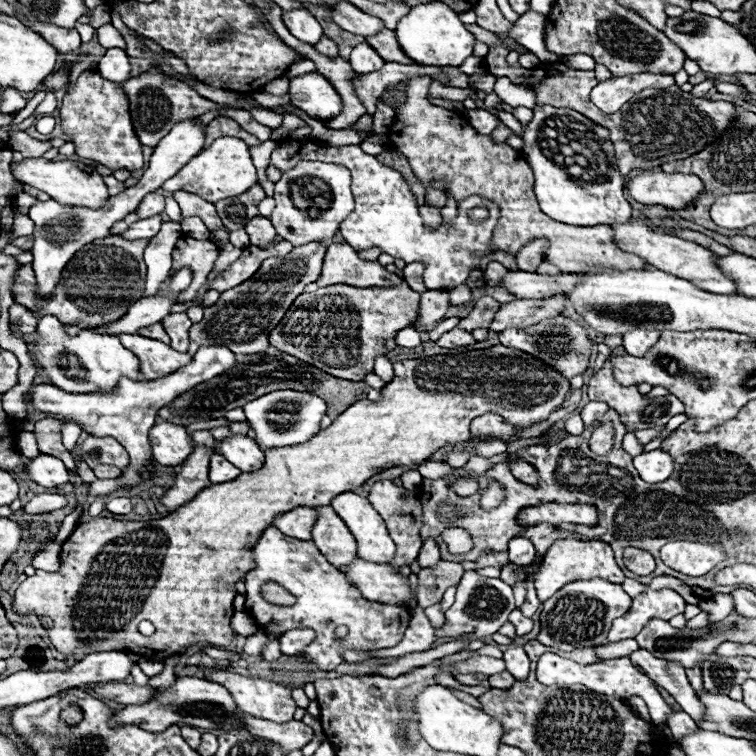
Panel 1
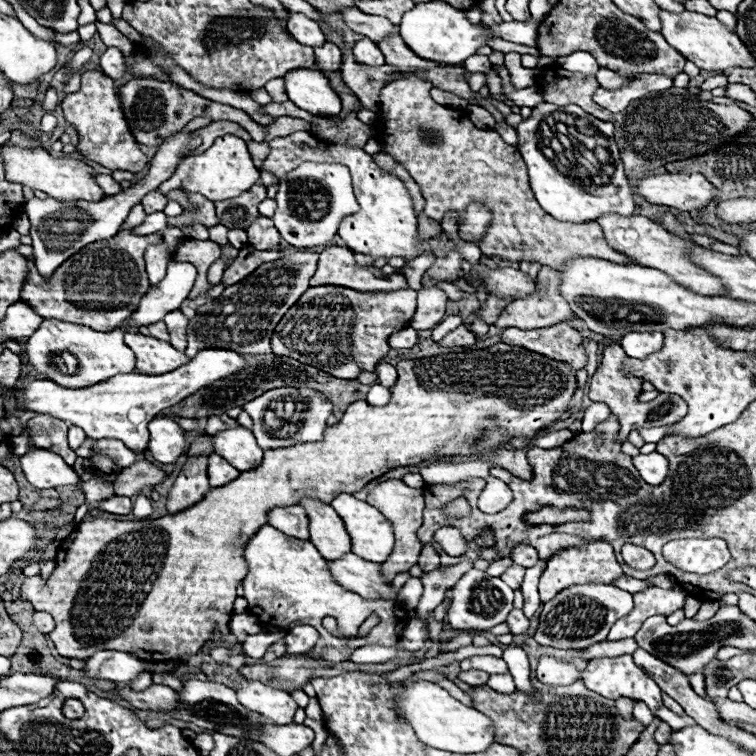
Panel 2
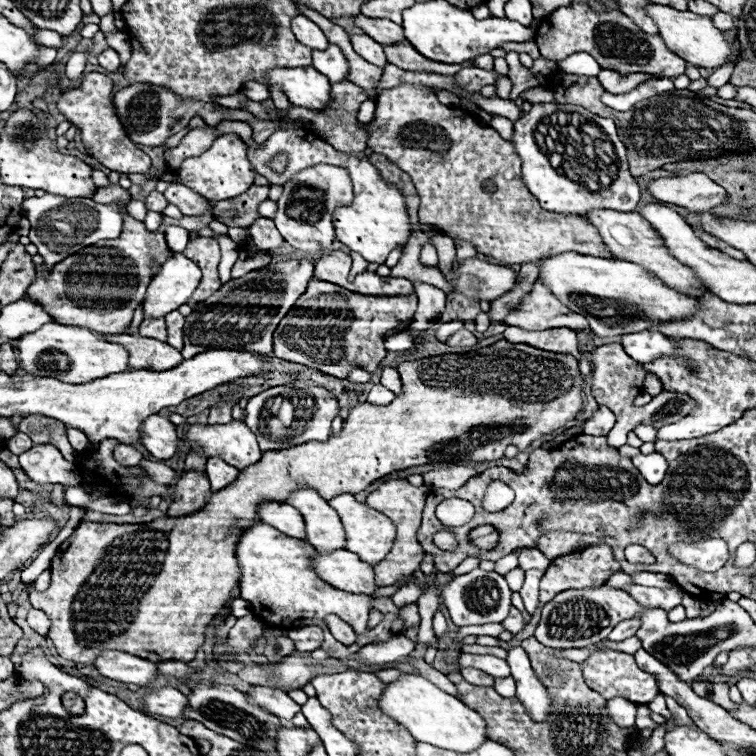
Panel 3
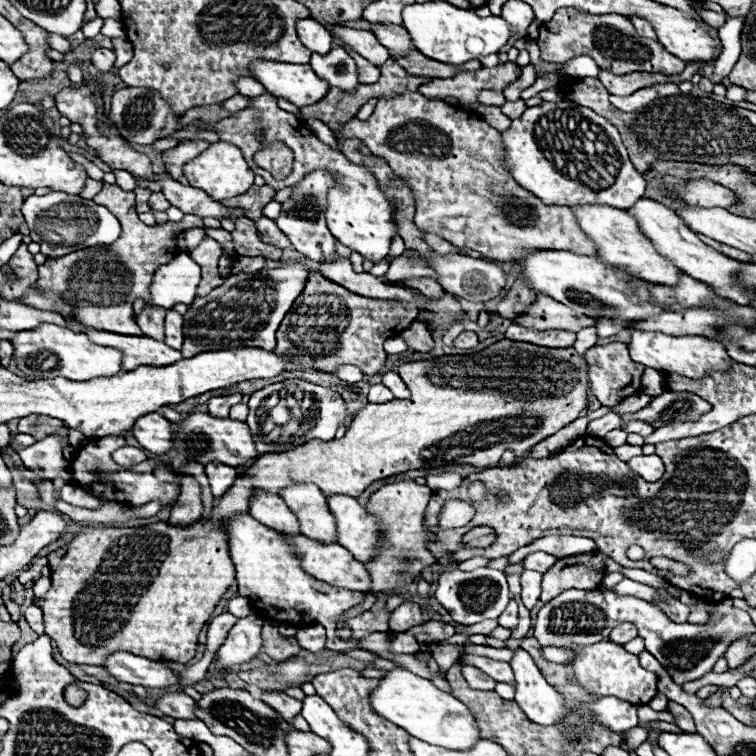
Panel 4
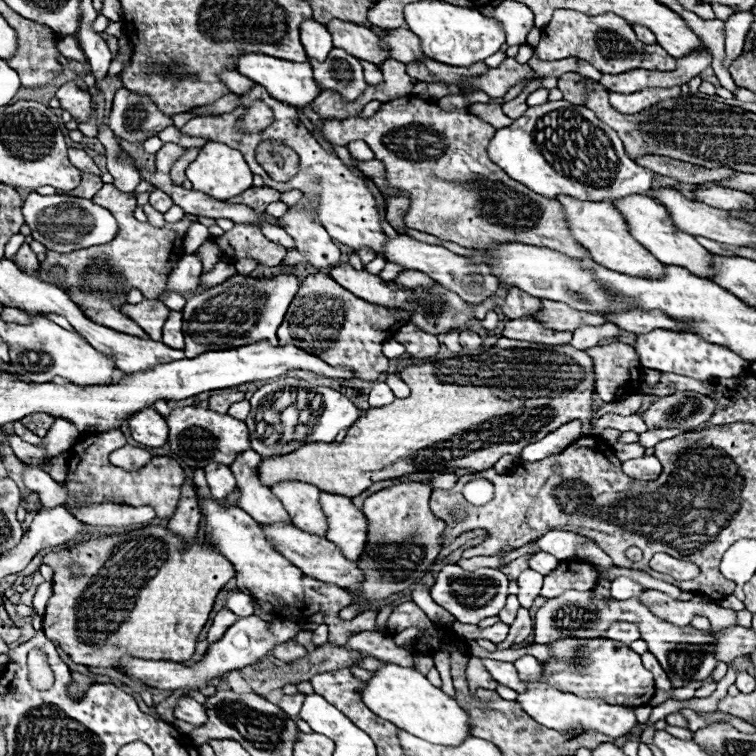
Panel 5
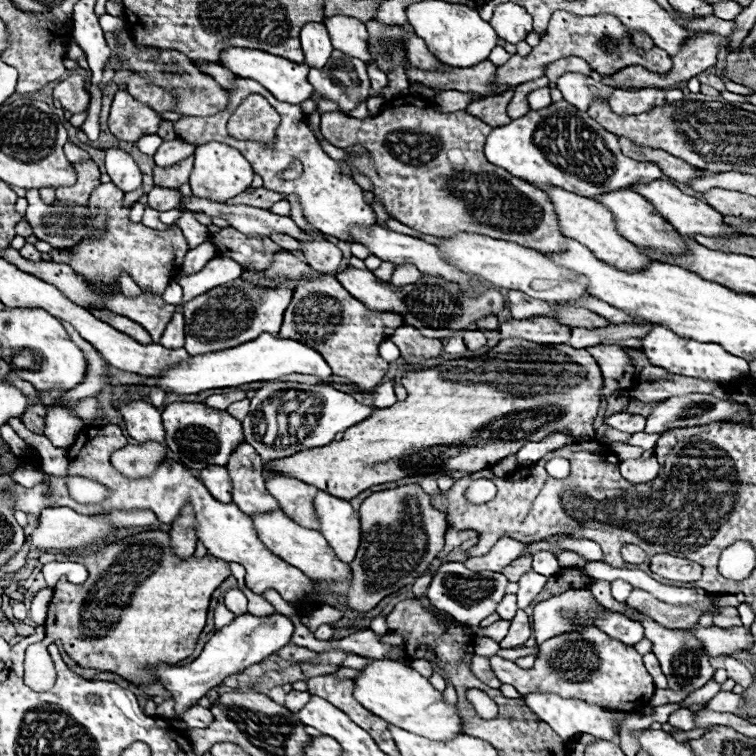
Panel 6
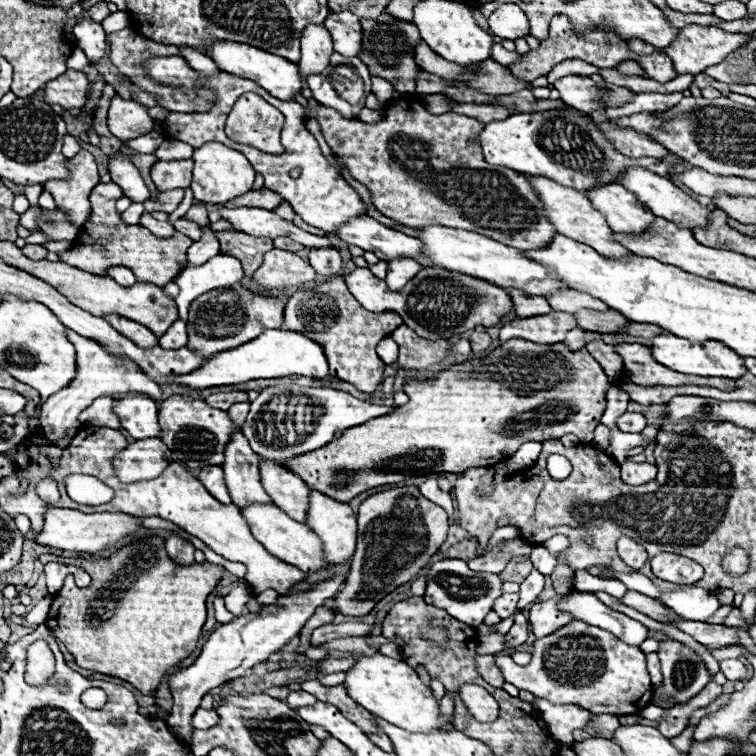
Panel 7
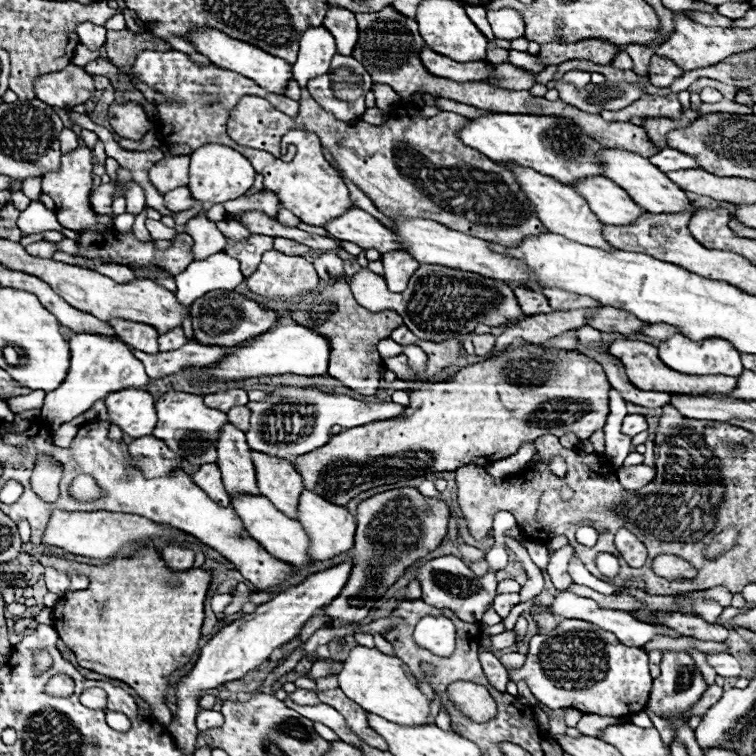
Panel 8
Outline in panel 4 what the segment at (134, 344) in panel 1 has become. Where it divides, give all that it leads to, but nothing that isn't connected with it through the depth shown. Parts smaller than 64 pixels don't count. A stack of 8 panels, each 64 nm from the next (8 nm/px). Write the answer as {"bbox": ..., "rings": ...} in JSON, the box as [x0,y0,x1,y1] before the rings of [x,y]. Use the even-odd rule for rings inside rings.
{"bbox":[70,322,182,370],"rings":[[[70,322],[70,328],[86,330],[88,336],[92,340],[96,340],[98,344],[108,344],[112,348],[120,348],[124,352],[124,360],[122,360],[124,370],[132,370],[132,368],[148,366],[148,364],[152,364],[152,366],[168,366],[168,364],[174,364],[176,360],[182,358],[180,350],[174,350],[168,344],[158,342],[154,338],[100,332],[100,330],[84,328],[84,326],[76,324],[76,322]]]}

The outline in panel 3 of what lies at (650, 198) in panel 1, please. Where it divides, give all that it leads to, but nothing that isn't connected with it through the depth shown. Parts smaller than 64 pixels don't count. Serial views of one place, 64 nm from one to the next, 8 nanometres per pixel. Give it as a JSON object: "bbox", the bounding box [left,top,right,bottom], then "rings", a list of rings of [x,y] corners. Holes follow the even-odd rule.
{"bbox":[648,172,726,212],"rings":[[[700,172],[652,180],[648,192],[662,204],[682,206],[690,212],[706,212],[726,200],[724,188]]]}

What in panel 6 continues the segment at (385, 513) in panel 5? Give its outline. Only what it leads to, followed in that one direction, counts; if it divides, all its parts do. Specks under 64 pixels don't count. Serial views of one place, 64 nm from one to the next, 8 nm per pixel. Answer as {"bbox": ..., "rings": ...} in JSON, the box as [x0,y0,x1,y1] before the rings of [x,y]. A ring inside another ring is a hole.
{"bbox":[344,484,446,612],"rings":[[[406,484],[370,494],[360,506],[362,544],[354,558],[350,590],[344,602],[350,612],[370,612],[388,594],[410,586],[420,578],[444,546],[446,516],[430,506],[430,496],[420,484]]]}

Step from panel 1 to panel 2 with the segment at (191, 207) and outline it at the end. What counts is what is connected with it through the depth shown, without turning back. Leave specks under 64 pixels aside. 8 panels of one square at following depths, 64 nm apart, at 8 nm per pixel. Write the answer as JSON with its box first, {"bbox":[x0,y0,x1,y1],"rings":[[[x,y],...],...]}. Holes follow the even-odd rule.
{"bbox":[170,194,218,228],"rings":[[[188,194],[188,200],[194,204],[196,210],[188,210],[182,212],[176,218],[170,218],[172,226],[184,226],[190,222],[204,222],[204,226],[212,228],[218,224],[218,216],[214,212],[214,202],[208,202],[206,198],[202,198],[200,194]]]}

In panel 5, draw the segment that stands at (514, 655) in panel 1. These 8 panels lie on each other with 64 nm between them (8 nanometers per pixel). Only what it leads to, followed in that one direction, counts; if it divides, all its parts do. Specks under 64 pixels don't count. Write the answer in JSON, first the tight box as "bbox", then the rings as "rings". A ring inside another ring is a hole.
{"bbox":[514,654,638,738],"rings":[[[530,654],[520,656],[514,662],[514,666],[520,672],[520,678],[527,683],[526,692],[518,694],[516,700],[520,703],[522,709],[528,712],[542,726],[550,726],[550,728],[556,728],[556,730],[568,730],[570,726],[580,724],[580,726],[604,732],[606,736],[620,738],[620,736],[628,734],[630,728],[638,722],[636,714],[634,714],[634,708],[618,706],[618,704],[608,704],[608,702],[596,700],[596,698],[578,698],[578,696],[564,694],[564,692],[548,686],[546,682],[542,682],[540,662],[534,656],[530,656]]]}

